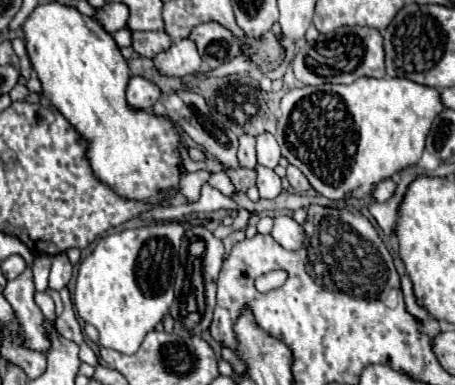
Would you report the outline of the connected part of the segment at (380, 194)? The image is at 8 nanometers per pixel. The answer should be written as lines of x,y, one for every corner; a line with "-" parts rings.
384,179
378,187
376,187
376,191
374,191
374,199
376,201
388,201
392,195
394,195
394,191
396,191
396,183
392,181
392,179

